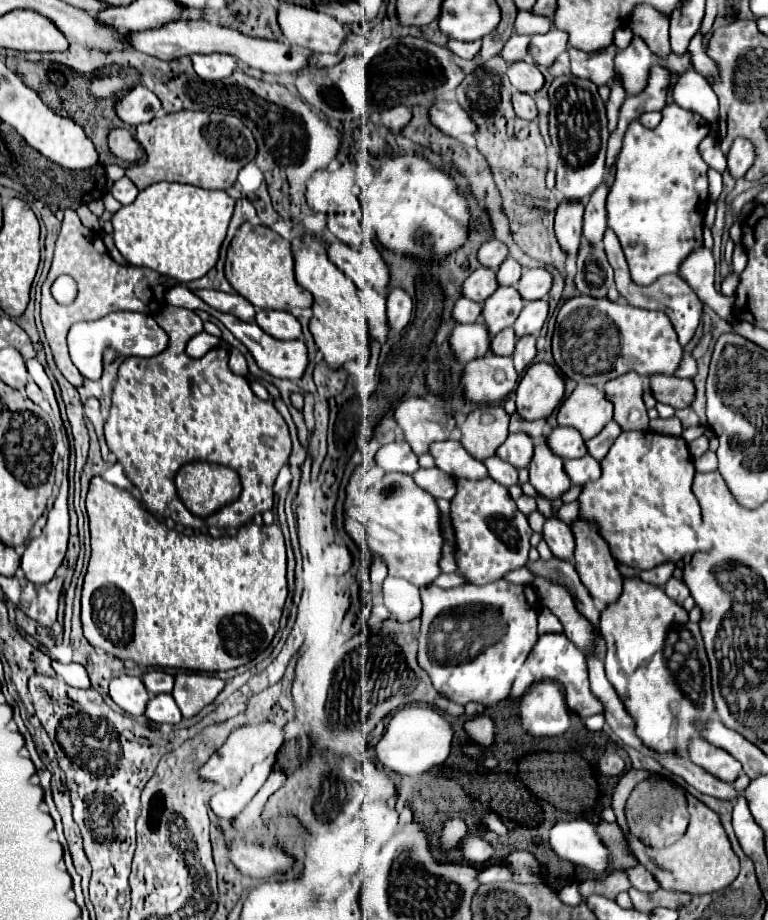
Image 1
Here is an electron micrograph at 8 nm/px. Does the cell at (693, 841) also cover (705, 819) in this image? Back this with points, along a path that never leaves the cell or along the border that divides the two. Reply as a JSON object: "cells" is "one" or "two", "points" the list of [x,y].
{"cells":"one","points":[[697,830]]}

